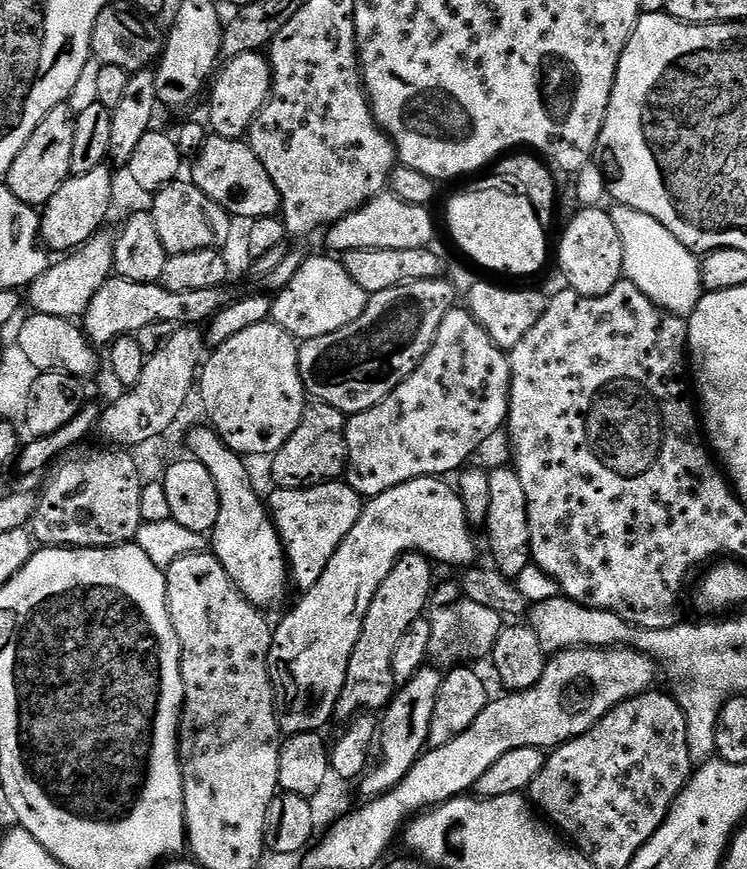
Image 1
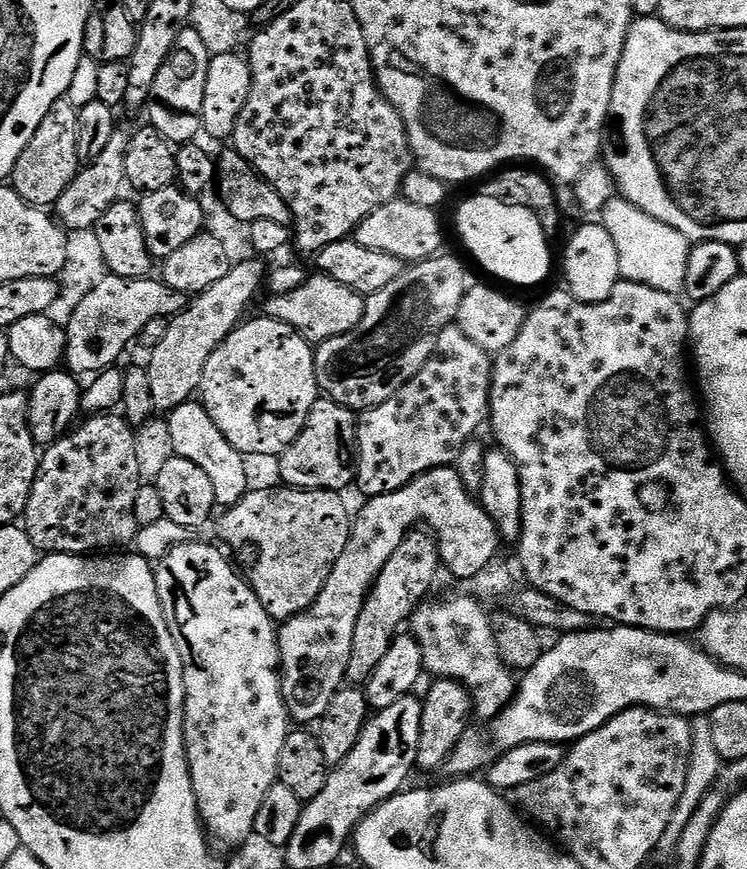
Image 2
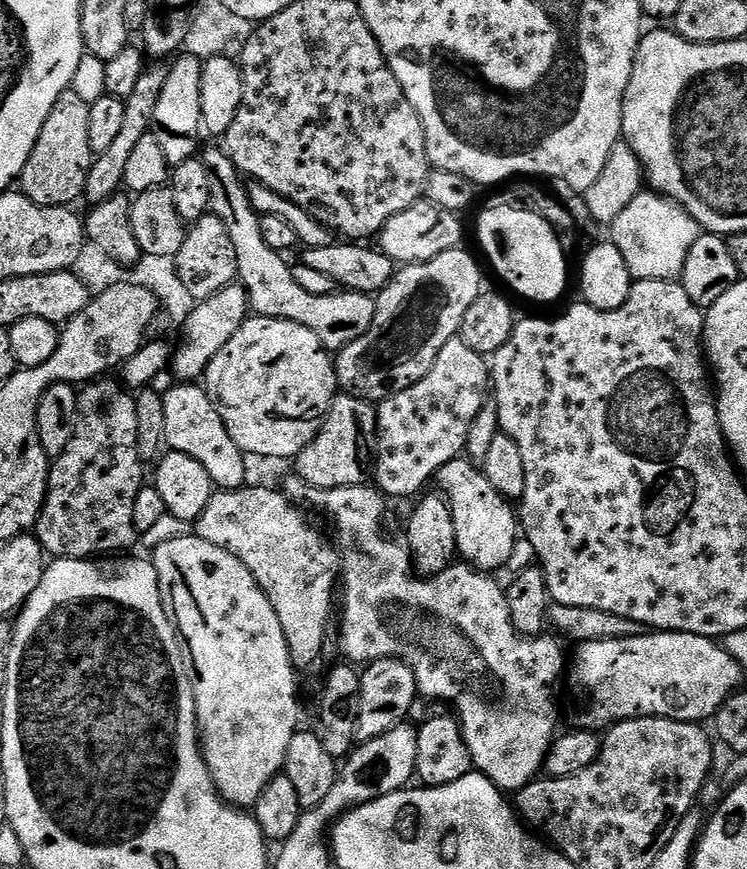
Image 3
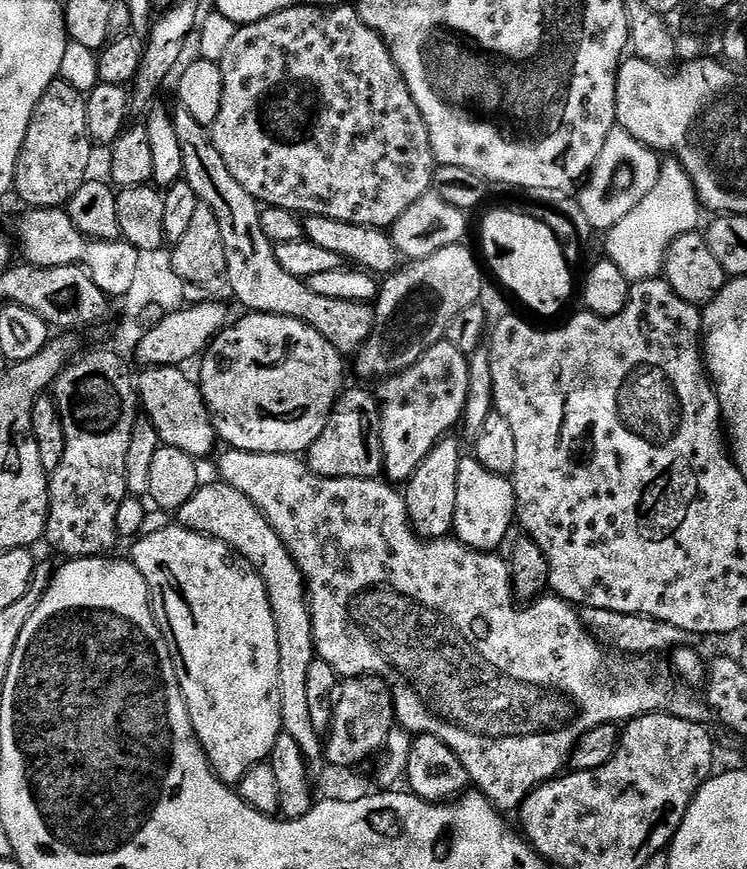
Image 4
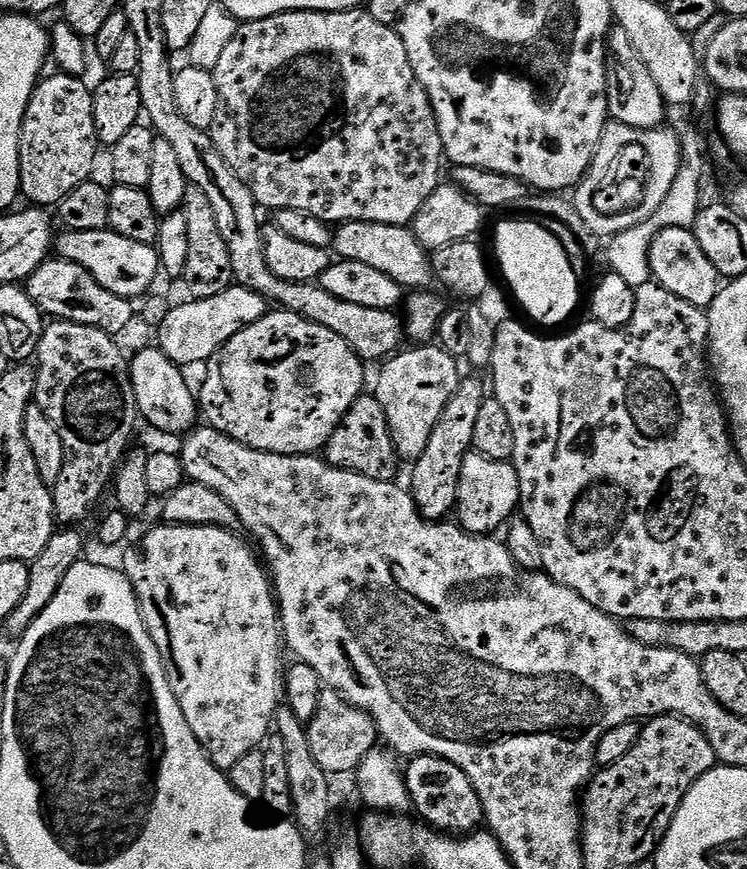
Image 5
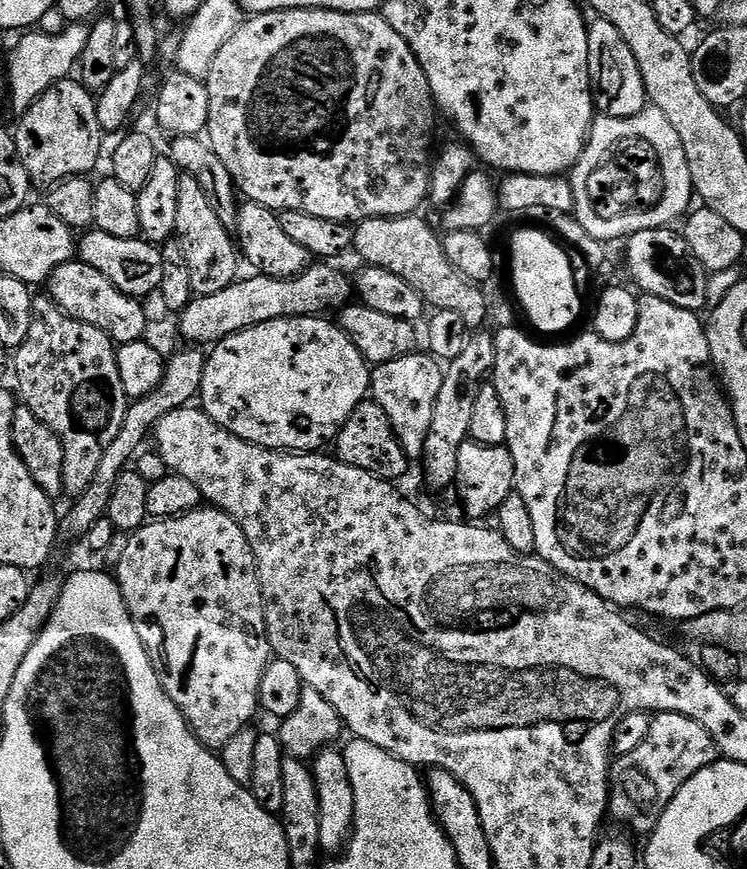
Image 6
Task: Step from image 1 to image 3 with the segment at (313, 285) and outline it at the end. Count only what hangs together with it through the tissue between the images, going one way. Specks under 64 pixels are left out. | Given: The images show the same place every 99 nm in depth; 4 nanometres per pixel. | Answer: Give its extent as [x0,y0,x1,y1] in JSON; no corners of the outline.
[202,147,376,350]

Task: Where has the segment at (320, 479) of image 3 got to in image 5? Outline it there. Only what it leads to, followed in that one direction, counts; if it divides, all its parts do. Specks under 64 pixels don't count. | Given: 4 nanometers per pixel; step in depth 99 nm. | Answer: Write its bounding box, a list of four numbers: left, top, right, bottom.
[322,394,402,482]

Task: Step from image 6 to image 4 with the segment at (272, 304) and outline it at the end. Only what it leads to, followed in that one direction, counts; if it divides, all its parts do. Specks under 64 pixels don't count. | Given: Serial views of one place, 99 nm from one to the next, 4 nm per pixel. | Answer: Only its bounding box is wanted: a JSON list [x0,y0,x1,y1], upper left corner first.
[135,304,229,369]

